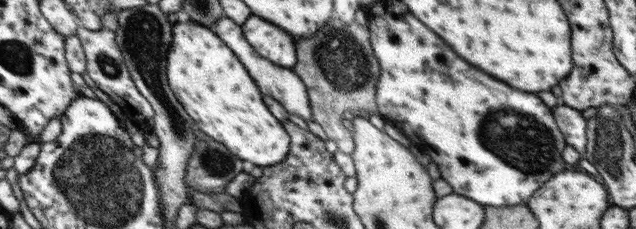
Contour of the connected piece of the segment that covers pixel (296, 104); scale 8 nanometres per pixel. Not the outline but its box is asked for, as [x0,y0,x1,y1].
[213,17,313,122]

